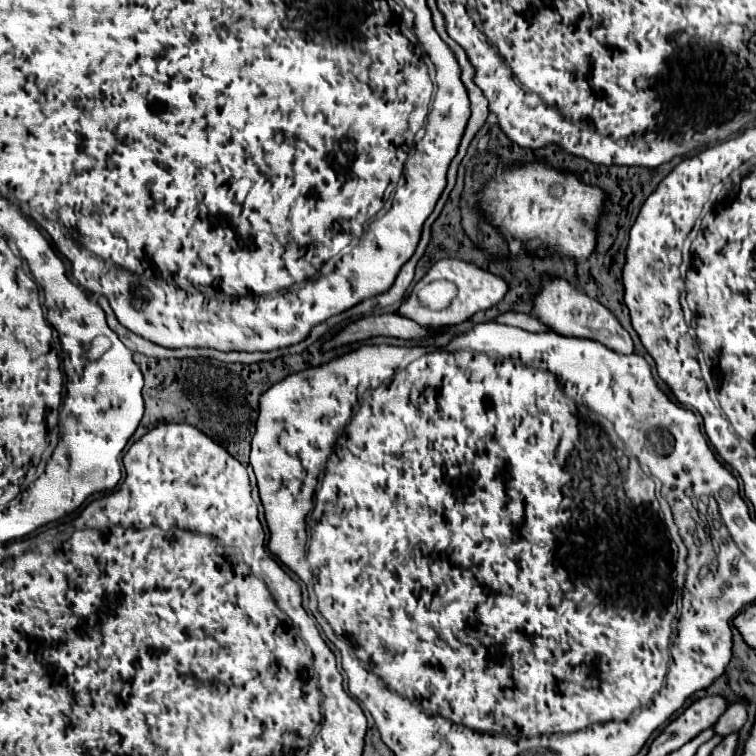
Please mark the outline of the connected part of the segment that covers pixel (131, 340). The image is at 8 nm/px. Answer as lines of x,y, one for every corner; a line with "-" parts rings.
104,296
98,298
98,304
100,304
100,308
106,312
108,326
110,326
110,328
118,334
118,338
128,346
128,350
132,350
132,352
140,352
140,354
144,354
144,356
152,356
152,358
188,358
186,348
178,348
178,350
162,348
162,346
158,346
158,344
152,344
152,342
148,342
148,340
136,336
136,334
130,332
128,328
124,328
124,326
116,320
116,316
114,316
112,308
108,306
108,300
106,300

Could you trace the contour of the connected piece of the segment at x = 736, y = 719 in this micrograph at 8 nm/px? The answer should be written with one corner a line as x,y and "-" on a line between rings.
738,702
738,704
726,708
726,712
718,718
718,722
714,724
714,734
724,738
724,736
728,736
732,732
738,732
742,728
742,724
746,722
746,718
748,718
746,704

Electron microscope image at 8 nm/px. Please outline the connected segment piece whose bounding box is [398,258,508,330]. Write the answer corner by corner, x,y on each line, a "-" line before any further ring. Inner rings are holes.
446,258
446,260
436,262
436,264
428,270
428,274
414,286
414,292
412,292
410,298
398,308
398,314
404,316
404,318
414,320
416,324
420,324
420,326
424,326
424,328
442,330
442,328
446,328
446,326
460,324
460,322
468,320
468,318
470,318
474,312
478,312
478,310
486,310
486,308
496,306
496,304
504,298
506,290
508,290
508,284
506,284
502,278
498,278
498,276
486,272
486,270
480,270
478,266
474,266
474,264
470,264
470,262
-
438,278
450,280
450,282
454,282
454,284
458,286
456,298
452,300
452,304
450,304
448,308
444,308
444,310
440,310
440,312
420,312
420,304
418,304
418,298
416,298
416,290
420,290
422,286
426,286
426,284
430,284
432,280
438,280

